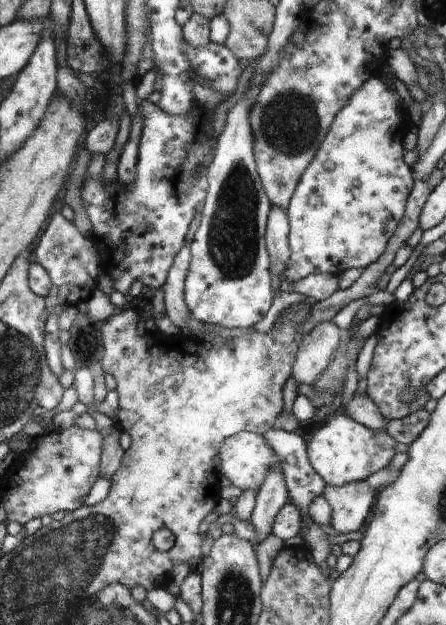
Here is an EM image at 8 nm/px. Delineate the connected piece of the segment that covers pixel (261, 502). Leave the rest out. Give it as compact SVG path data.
M275 470L267 475L262 487L256 492L256 503L250 520L257 537L254 545L261 544L273 532L273 523L279 509L287 502L288 492L282 472Z

